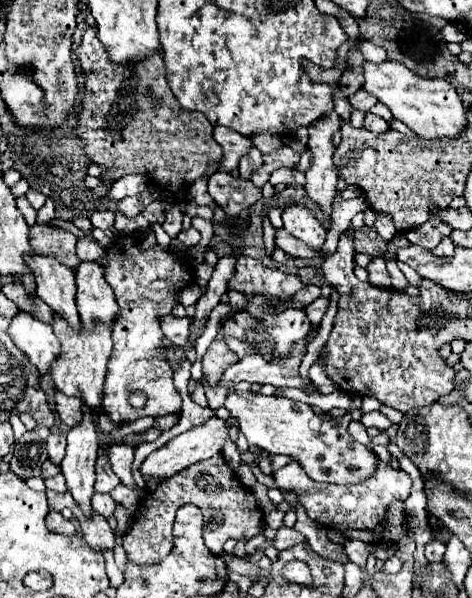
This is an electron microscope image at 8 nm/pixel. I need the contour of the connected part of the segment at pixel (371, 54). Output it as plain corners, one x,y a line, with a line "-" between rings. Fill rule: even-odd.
363,40
363,42
359,44
359,50
363,52
365,60
369,60
369,62
373,62
373,64
381,64
381,62
387,60
385,50
379,48
379,46
375,46
375,44
371,44
371,42
367,42
367,40

